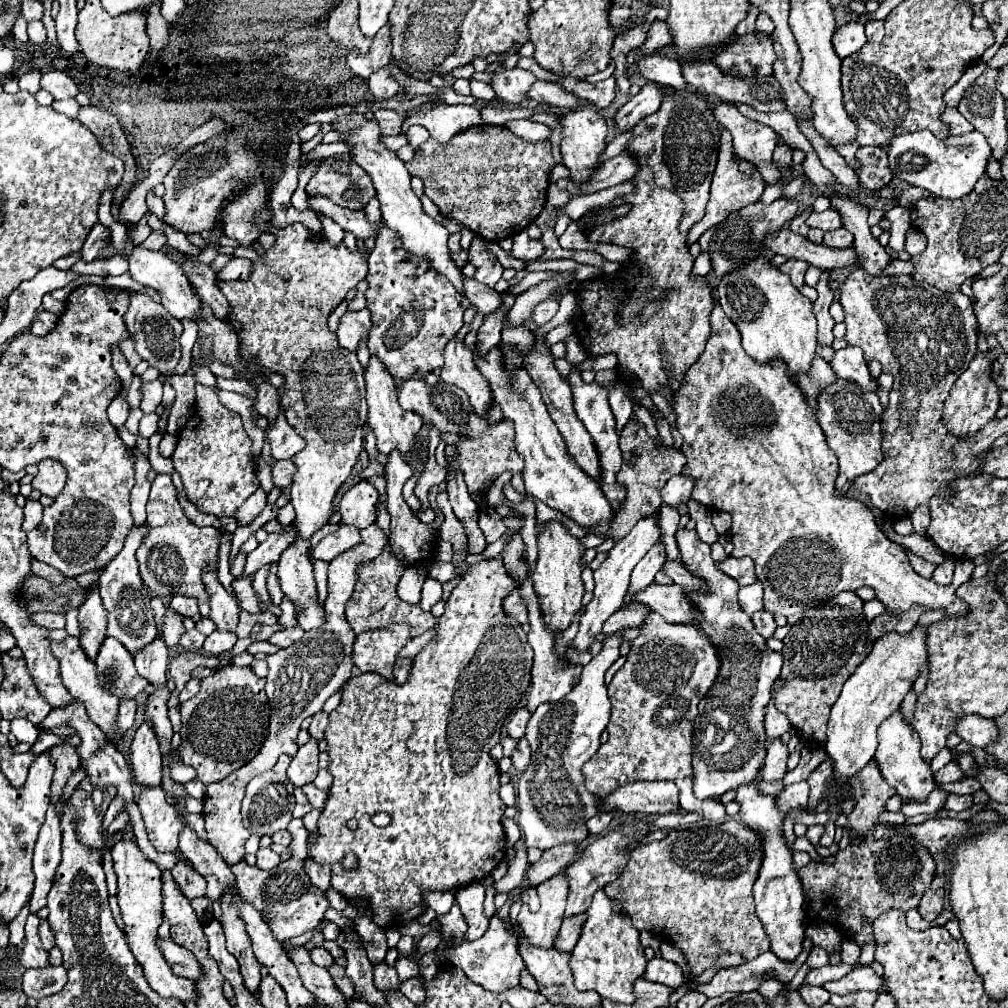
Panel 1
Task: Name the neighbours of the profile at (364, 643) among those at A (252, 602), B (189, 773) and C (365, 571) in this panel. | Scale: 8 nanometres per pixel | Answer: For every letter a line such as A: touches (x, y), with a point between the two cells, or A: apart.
A: apart
B: apart
C: touches (388, 627)

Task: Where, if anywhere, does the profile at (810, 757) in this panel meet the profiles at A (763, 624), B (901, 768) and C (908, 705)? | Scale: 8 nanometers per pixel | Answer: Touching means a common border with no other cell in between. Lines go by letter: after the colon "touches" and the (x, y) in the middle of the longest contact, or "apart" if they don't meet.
A: apart
B: apart
C: apart

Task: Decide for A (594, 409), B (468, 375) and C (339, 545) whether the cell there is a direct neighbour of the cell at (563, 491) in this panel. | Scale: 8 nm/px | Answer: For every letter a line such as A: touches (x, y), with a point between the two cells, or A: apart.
A: touches (605, 497)
B: touches (482, 374)
C: apart

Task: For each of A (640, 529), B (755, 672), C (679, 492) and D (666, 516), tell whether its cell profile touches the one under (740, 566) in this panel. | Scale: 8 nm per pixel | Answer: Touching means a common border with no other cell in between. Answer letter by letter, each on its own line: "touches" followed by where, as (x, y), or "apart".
A: apart
B: touches (727, 574)
C: apart
D: apart

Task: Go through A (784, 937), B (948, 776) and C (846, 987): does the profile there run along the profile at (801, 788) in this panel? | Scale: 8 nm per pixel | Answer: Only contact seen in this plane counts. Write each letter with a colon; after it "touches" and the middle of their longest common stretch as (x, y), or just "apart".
A: touches (778, 807)
B: apart
C: apart

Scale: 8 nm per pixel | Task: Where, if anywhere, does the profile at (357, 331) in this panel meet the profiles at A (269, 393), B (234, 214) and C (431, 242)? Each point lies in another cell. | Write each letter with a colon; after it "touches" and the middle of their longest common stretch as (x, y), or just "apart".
A: apart
B: touches (336, 339)
C: apart

